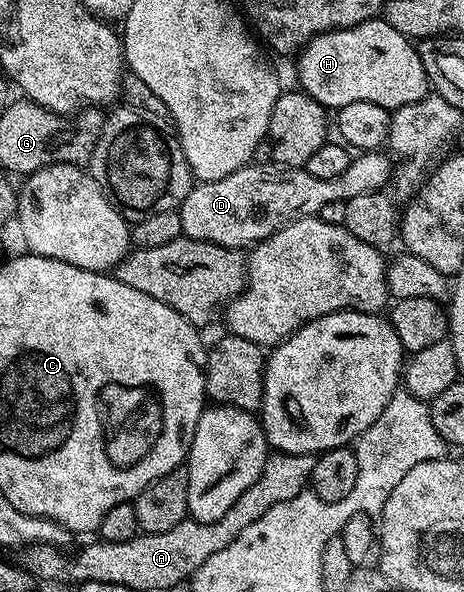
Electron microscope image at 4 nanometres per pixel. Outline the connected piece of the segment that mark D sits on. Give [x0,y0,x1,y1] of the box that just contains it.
[179,151,395,250]

